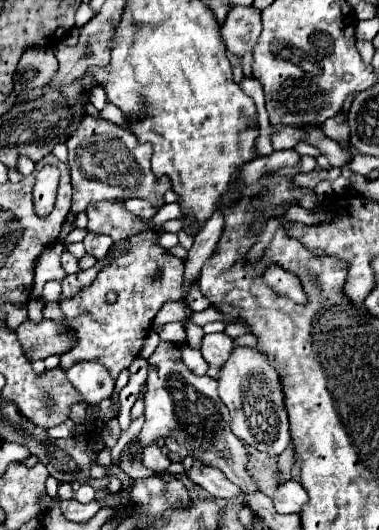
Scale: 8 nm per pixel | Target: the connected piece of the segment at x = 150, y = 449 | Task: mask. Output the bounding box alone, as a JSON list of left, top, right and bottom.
[143,443,171,472]

